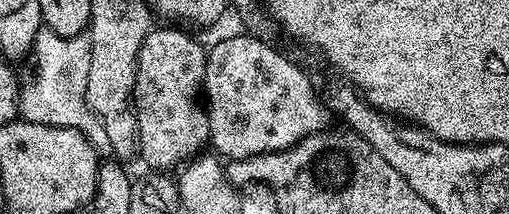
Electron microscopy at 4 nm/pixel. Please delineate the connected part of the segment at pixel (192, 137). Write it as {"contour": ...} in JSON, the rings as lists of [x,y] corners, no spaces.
{"contour":[[[159,26],[145,37],[139,50],[133,106],[139,122],[138,158],[151,166],[148,168],[167,173],[170,167],[178,168],[194,159],[211,142],[209,117],[201,102],[207,51],[183,32],[186,30]]]}

